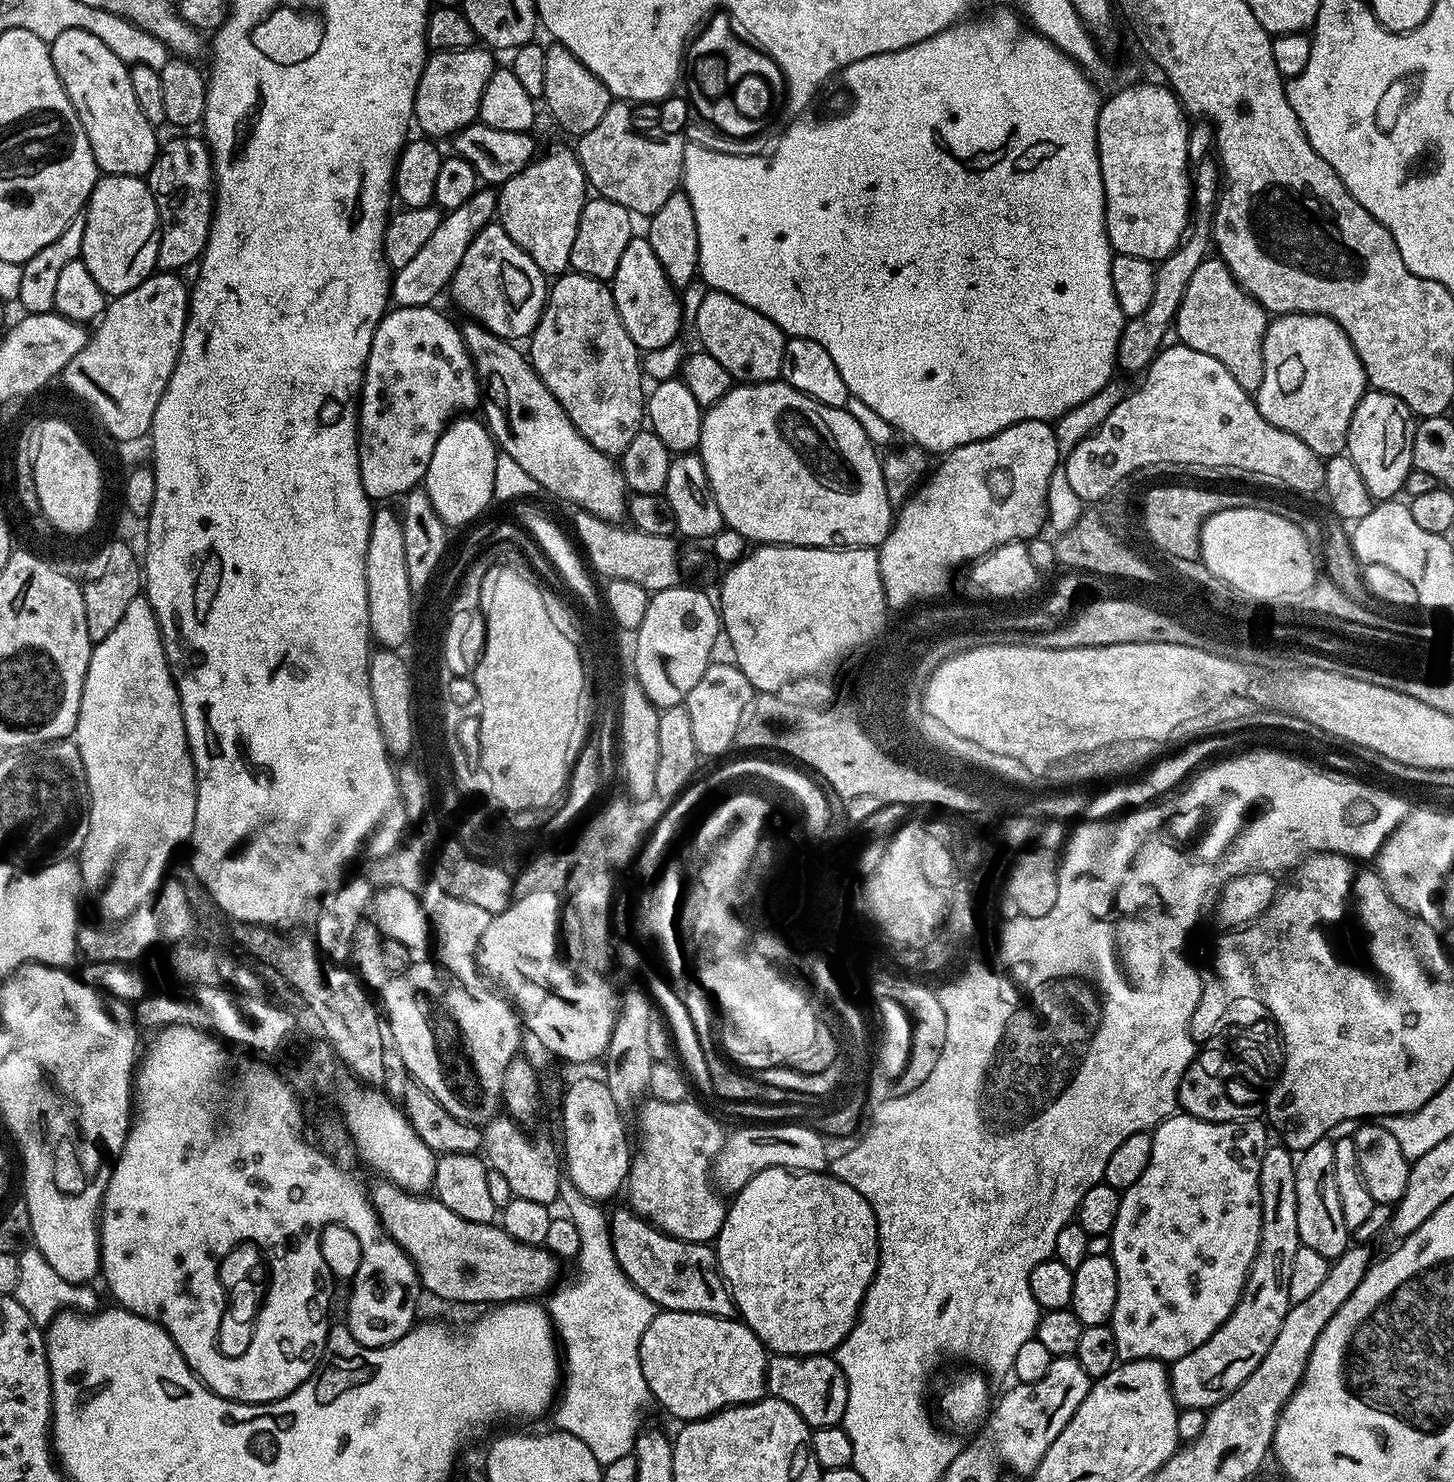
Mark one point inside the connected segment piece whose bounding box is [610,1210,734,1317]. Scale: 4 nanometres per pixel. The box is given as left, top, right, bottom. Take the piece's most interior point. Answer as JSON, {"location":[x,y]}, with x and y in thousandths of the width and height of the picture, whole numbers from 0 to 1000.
{"location":[467,861]}

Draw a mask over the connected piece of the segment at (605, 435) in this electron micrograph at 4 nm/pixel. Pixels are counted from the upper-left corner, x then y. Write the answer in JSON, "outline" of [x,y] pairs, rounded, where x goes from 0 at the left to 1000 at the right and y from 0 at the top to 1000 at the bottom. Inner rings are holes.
{"outline":[[[393,182],[382,187],[379,190],[376,200],[374,200],[374,211],[371,213],[370,220],[366,223],[365,231],[366,231],[365,245],[367,250],[371,253],[371,256],[378,263],[378,266],[381,266],[381,269],[385,272],[387,277],[389,277],[392,285],[395,285],[395,287],[400,293],[400,296],[403,296],[403,298],[406,298],[406,301],[409,301],[413,305],[416,305],[422,309],[426,308],[426,306],[431,304],[431,301],[433,301],[436,293],[442,291],[442,284],[444,281],[444,262],[440,260],[440,256],[442,257],[442,238],[433,228],[433,225],[431,225],[431,220],[428,220],[428,215],[424,209],[420,194],[416,190],[409,189],[402,186],[400,184]]]}

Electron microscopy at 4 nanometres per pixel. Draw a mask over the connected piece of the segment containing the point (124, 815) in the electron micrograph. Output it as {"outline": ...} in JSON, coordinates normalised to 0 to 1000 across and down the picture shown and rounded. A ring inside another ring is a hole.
{"outline":[[[101,401],[94,402],[87,409],[84,420],[64,437],[56,463],[51,499],[56,511],[58,527],[61,529],[61,564],[56,573],[57,588],[58,592],[64,591],[72,599],[69,602],[72,615],[82,622],[105,609],[113,596],[121,574],[131,567],[135,551],[135,518],[132,516],[124,468],[113,441],[110,420]]]}

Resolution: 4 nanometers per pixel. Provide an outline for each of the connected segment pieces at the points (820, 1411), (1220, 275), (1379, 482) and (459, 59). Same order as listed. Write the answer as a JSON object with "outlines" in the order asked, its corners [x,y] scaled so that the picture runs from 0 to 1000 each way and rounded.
{"outlines":[[[[529,914],[527,937],[533,944],[543,947],[555,960],[556,964],[574,964],[580,957],[583,933],[580,925],[572,914]]],[[[829,174],[824,182],[818,185],[818,190],[809,210],[807,225],[809,223],[808,229],[818,233],[818,236],[824,236],[824,239],[832,239],[832,242],[840,244],[840,247],[846,250],[849,258],[851,258],[854,263],[863,266],[868,260],[868,233],[873,215],[873,211],[854,194],[841,175]]],[[[939,264],[928,282],[927,302],[926,306],[934,314],[939,331],[942,331],[944,338],[951,339],[964,334],[968,319],[971,318],[971,293],[972,279],[959,266]]],[[[325,31],[312,34],[312,35],[297,35],[292,41],[292,47],[289,51],[289,55],[286,59],[286,75],[285,83],[292,92],[301,93],[306,92],[310,93],[318,88],[320,85],[328,83],[331,69],[331,61],[334,61],[334,55],[337,55],[337,50],[341,48],[342,41],[338,41],[339,36],[333,31]]]]}

